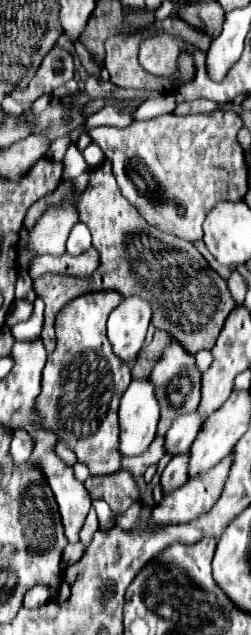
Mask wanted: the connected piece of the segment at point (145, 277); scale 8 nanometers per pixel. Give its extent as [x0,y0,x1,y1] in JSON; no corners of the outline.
[25,160,235,354]

